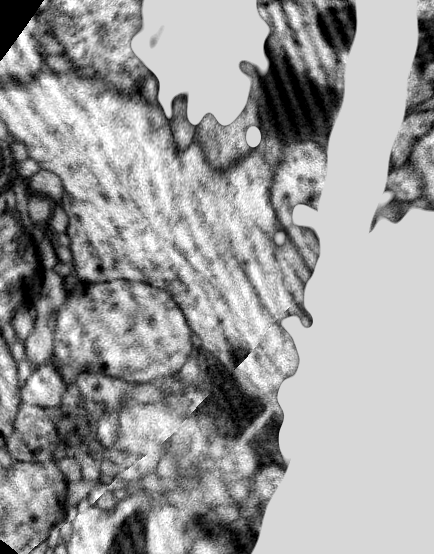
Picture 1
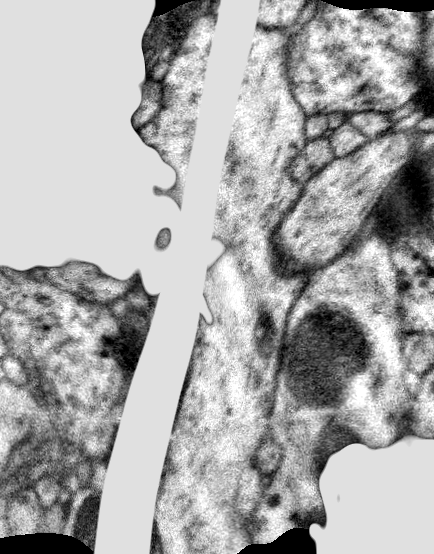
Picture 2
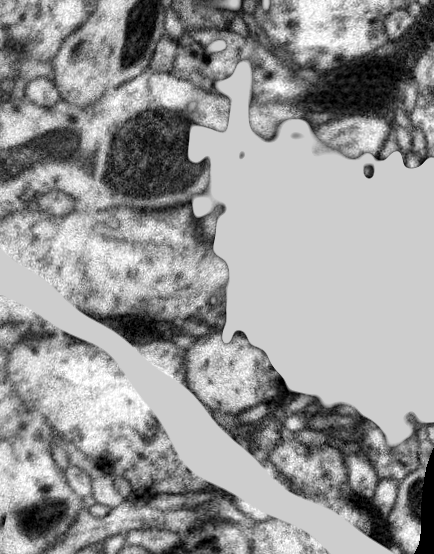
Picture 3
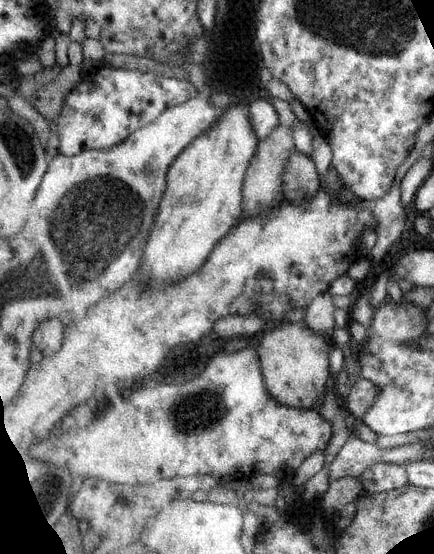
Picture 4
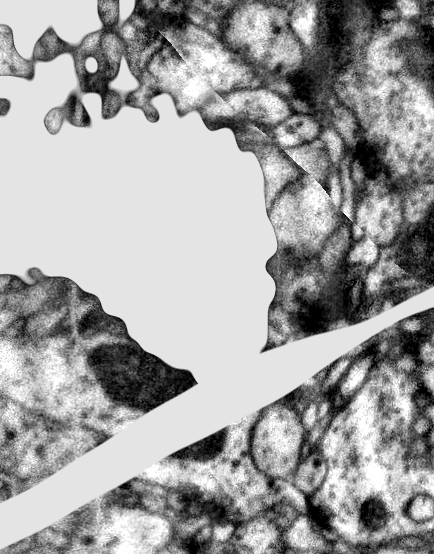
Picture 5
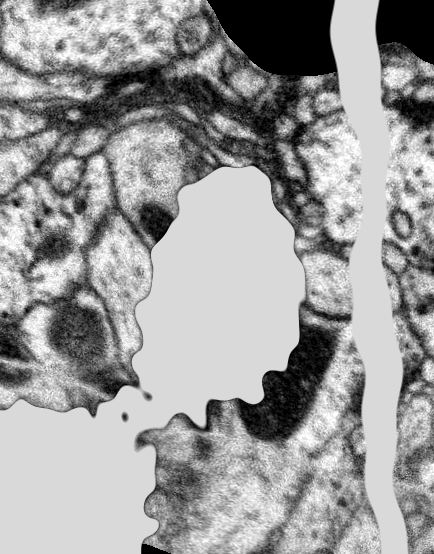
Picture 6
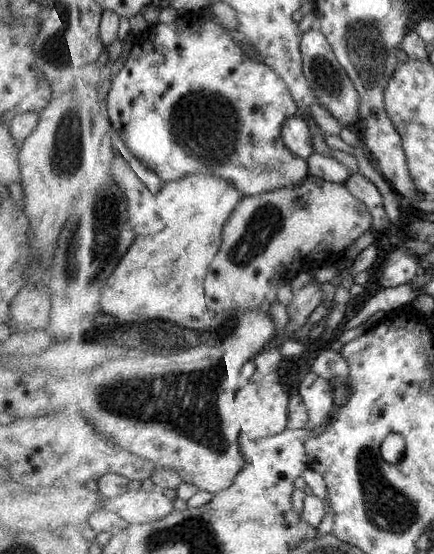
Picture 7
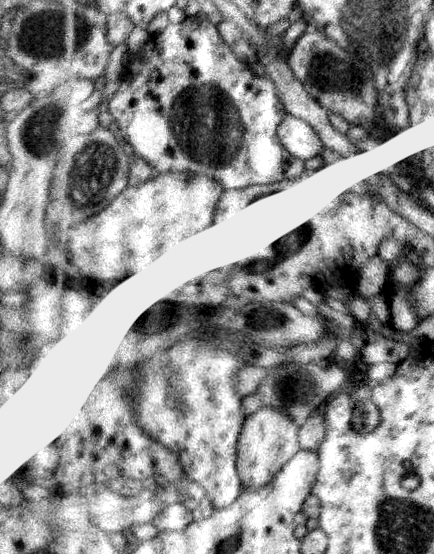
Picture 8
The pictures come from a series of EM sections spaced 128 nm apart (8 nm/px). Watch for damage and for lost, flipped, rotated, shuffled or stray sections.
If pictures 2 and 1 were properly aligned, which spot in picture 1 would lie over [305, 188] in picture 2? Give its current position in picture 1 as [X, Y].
[195, 152]

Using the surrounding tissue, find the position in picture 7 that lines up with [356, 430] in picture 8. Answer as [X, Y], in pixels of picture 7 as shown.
[341, 401]

